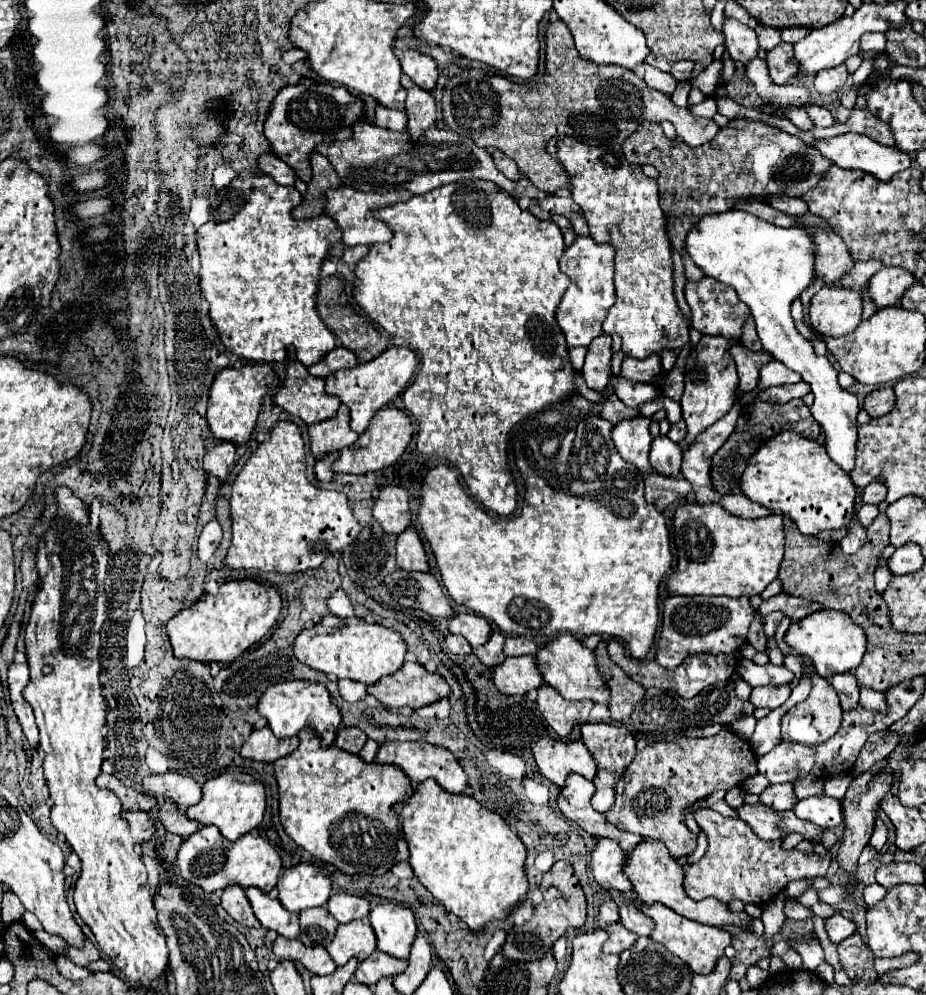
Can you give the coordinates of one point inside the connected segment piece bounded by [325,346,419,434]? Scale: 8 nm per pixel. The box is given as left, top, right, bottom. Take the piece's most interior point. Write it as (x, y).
(365, 388)

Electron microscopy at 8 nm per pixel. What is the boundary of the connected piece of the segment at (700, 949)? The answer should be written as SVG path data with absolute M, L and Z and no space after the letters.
M661 904L653 906L641 906L643 914L653 918L655 926L651 930L651 938L659 944L663 944L669 952L679 956L695 974L709 974L715 968L715 962L723 956L723 950L731 944L729 932L717 926L705 926L705 924L695 924L693 920L687 920L679 914L675 914L671 908L665 908Z

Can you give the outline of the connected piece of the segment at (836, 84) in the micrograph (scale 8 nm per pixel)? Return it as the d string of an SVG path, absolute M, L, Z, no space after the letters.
M845 64L835 66L835 68L831 68L831 70L823 70L823 72L819 72L819 74L815 76L815 90L817 90L819 94L837 92L837 90L841 90L841 88L845 86L847 76L849 76L849 72L847 72Z

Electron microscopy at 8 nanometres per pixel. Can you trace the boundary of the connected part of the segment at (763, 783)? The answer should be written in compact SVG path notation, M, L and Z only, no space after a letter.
M755 774L755 776L751 776L749 780L745 780L745 782L741 784L741 788L743 788L745 792L751 792L751 794L761 794L767 786L769 786L769 782L767 782L761 774Z

